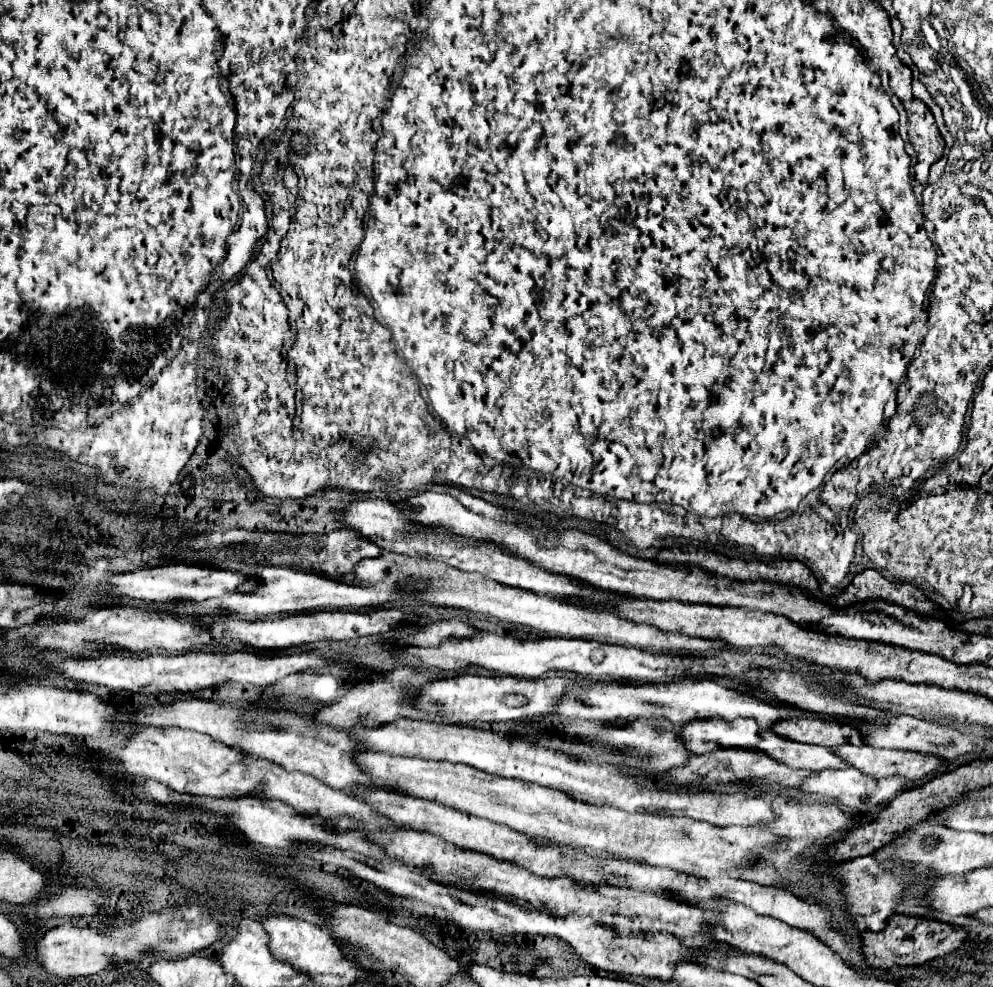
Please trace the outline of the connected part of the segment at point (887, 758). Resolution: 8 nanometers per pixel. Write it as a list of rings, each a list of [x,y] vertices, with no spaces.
[[[843,744],[835,748],[835,752],[847,760],[851,766],[863,770],[869,776],[883,778],[883,776],[905,776],[909,780],[919,780],[939,766],[947,764],[939,756],[925,756],[919,752],[905,752],[905,750],[891,750],[891,748],[873,748],[873,746],[849,746]]]

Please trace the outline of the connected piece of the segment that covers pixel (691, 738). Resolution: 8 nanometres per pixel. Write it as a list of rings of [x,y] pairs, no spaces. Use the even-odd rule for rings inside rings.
[[[723,718],[693,720],[683,728],[681,738],[693,754],[719,752],[725,748],[749,748],[761,742],[759,724],[755,720],[725,722]]]

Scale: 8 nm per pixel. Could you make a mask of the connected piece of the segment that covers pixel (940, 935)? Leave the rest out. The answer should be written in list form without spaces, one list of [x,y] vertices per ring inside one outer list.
[[[895,914],[889,918],[885,930],[881,932],[865,932],[863,934],[863,950],[867,954],[867,964],[873,968],[891,968],[895,964],[925,964],[927,960],[951,954],[959,950],[967,942],[969,932],[965,928],[951,926],[941,920],[929,920],[911,914]]]

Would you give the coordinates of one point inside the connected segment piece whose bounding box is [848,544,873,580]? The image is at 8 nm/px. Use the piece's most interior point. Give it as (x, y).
(860, 562)

